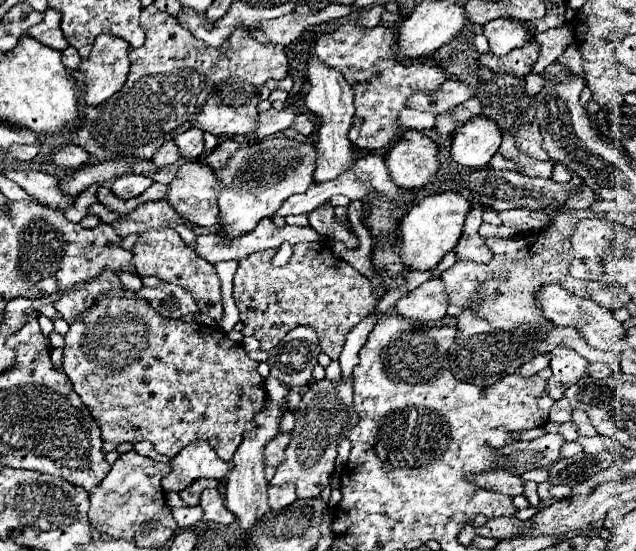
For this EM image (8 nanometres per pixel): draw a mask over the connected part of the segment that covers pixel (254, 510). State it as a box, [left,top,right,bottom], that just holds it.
[225,376,289,532]

